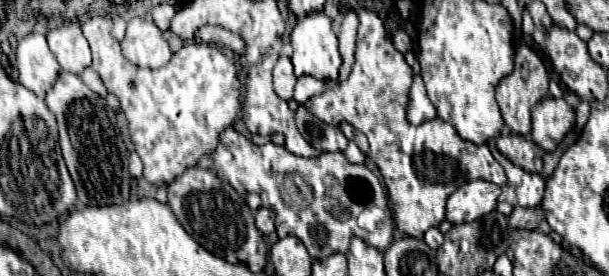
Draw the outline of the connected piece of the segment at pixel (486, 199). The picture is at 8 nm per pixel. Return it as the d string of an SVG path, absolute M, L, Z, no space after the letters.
M477 179L463 183L447 201L447 221L469 223L491 213L501 197L503 189L495 183Z

